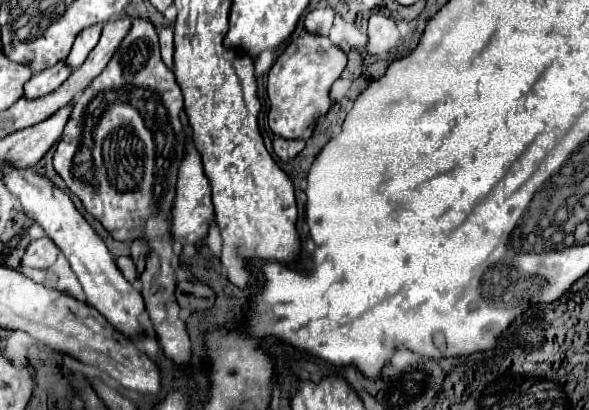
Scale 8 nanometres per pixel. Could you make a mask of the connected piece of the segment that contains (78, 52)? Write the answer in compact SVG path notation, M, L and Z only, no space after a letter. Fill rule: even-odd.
M93 25L93 27L87 27L85 31L81 31L77 35L77 39L73 43L73 49L71 49L69 57L67 57L69 67L75 69L75 67L79 67L87 59L89 51L97 45L97 41L101 37L101 29L103 29L103 25Z

